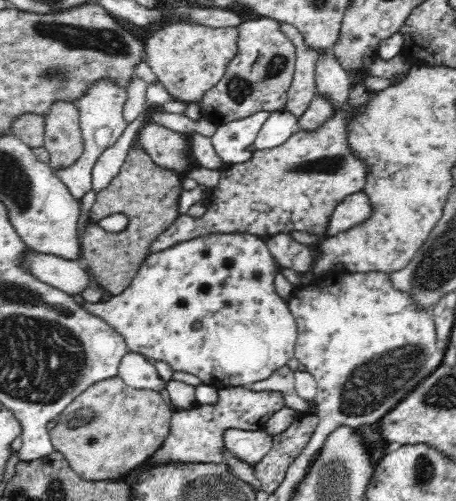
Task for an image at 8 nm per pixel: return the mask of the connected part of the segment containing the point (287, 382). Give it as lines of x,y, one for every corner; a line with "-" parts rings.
281,366
281,370
277,370
277,372
273,372
267,380
261,380
261,382
253,382
251,386
249,386
253,392
257,392
257,390
279,390
279,392
283,392
283,396
285,396
285,406
287,408
291,408
291,410
295,410
297,414
309,414
311,410
313,410
313,404
311,402
307,402
307,400
303,400
299,394
297,394
297,390
295,390
295,372
293,370
289,370
289,366

